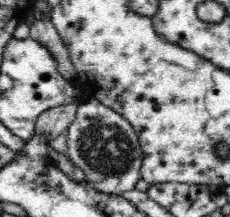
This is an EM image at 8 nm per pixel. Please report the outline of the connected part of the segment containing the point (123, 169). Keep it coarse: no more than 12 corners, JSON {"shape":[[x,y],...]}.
{"shape":[[98,97],[68,128],[69,160],[99,192],[141,180],[138,134]]}

